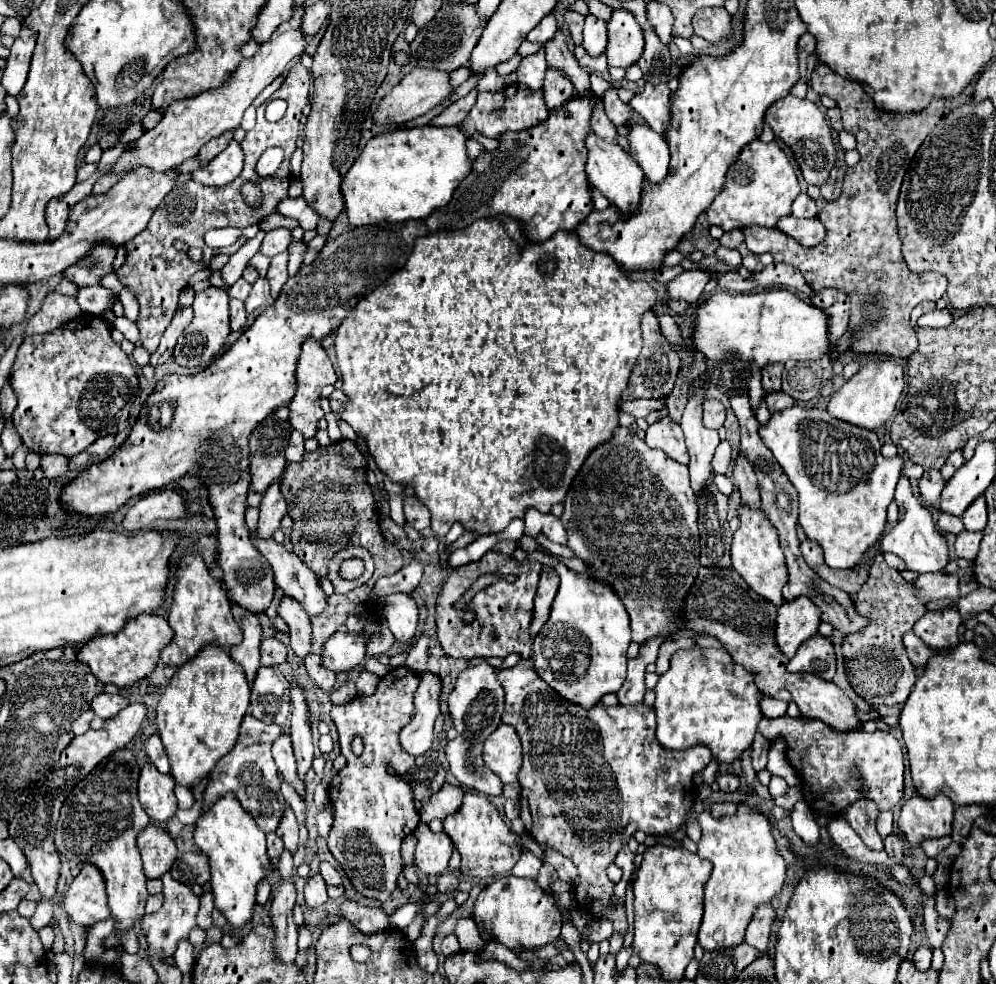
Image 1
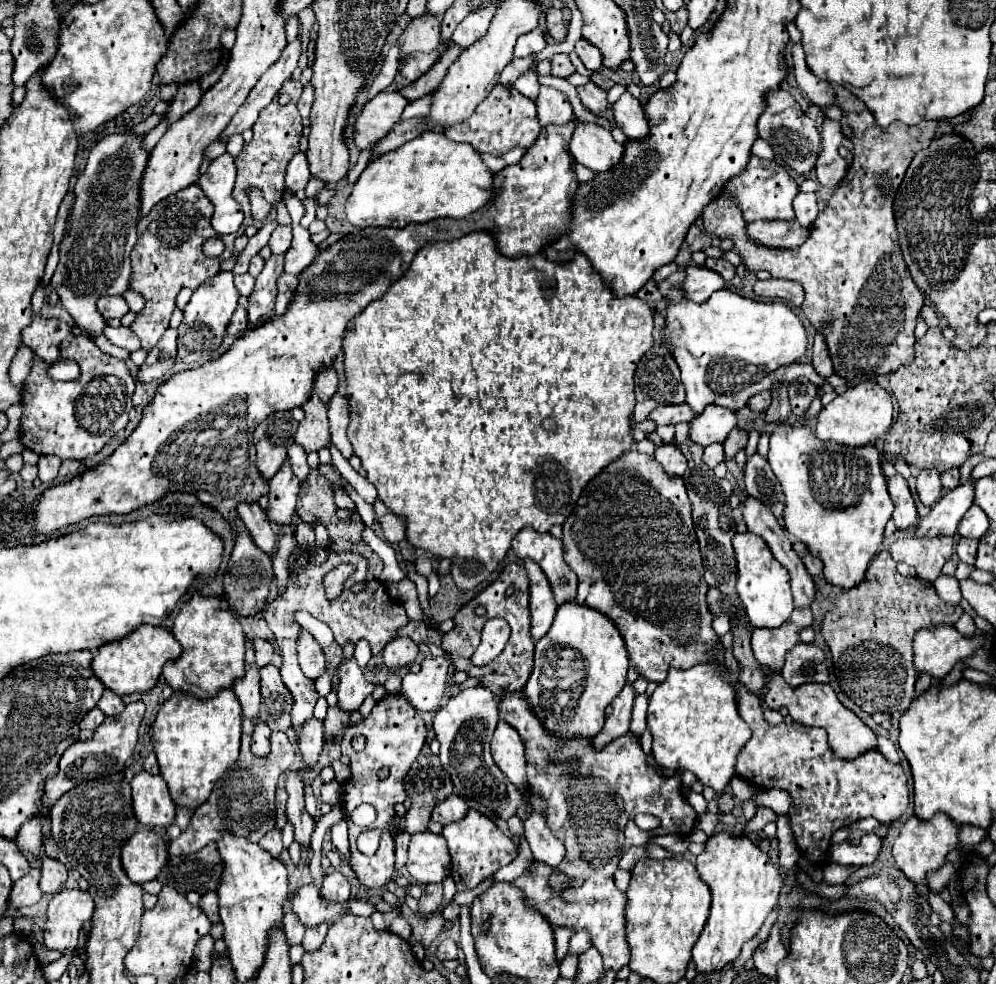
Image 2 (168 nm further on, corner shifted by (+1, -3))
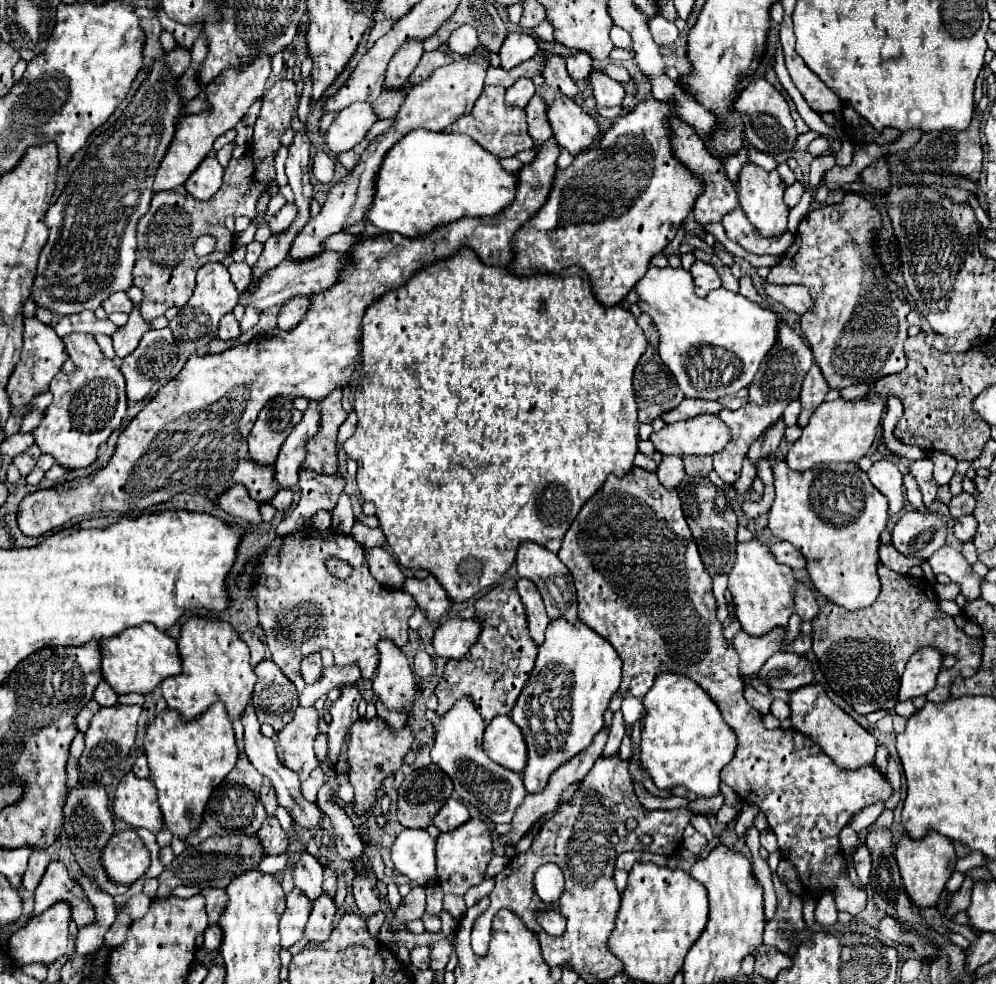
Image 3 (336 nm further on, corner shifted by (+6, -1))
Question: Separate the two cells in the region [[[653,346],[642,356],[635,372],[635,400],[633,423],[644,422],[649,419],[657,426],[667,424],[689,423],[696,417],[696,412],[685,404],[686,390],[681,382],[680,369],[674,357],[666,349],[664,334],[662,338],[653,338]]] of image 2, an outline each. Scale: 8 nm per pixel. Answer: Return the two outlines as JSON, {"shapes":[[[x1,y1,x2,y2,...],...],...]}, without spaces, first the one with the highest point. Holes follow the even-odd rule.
{"shapes":[[[662,334,662,338,658,338,658,340,653,338,653,340,653,346,642,356,635,372,634,424,649,419,650,413,658,407,685,403,686,390,681,382,680,369,678,369,674,357,666,349,664,334]],[[675,404,658,407,649,415,649,420,656,422,657,426,667,426,667,424,689,423,696,417,696,412,688,404]]]}

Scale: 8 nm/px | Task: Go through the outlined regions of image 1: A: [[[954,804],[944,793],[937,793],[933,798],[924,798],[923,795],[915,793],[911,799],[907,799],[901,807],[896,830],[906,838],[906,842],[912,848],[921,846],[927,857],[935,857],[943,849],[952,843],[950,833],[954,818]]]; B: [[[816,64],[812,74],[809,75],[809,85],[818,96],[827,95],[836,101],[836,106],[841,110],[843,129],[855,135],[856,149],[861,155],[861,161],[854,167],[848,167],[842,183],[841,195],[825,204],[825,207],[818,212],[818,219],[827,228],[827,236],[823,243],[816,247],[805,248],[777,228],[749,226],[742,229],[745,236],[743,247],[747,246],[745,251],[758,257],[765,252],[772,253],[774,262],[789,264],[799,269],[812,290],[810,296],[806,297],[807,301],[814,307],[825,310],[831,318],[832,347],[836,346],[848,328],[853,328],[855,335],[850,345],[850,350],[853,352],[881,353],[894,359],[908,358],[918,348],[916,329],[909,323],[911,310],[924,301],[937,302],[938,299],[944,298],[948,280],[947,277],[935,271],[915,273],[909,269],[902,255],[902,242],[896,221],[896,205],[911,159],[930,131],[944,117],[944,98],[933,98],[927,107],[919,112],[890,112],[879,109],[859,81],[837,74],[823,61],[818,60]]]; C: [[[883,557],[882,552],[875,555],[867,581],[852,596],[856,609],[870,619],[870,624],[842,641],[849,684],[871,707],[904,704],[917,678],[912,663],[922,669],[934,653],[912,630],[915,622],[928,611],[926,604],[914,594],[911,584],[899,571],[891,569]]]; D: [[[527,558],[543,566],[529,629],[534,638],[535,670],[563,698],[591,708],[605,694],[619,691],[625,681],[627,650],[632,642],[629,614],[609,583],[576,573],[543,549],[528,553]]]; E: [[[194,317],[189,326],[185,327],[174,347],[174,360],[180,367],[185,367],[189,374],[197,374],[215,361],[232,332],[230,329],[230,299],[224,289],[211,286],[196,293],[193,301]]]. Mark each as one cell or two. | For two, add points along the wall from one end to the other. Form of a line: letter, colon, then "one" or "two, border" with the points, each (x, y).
A: two, border (949, 836), (927, 837), (920, 844)
B: two, border (812, 291), (824, 287), (842, 290), (847, 295), (850, 303), (848, 327)
C: two, border (911, 630), (907, 631), (901, 639), (904, 650), (912, 662)
D: two, border (543, 566), (548, 566), (555, 572), (559, 585), (550, 606), (548, 619), (534, 637)
E: one

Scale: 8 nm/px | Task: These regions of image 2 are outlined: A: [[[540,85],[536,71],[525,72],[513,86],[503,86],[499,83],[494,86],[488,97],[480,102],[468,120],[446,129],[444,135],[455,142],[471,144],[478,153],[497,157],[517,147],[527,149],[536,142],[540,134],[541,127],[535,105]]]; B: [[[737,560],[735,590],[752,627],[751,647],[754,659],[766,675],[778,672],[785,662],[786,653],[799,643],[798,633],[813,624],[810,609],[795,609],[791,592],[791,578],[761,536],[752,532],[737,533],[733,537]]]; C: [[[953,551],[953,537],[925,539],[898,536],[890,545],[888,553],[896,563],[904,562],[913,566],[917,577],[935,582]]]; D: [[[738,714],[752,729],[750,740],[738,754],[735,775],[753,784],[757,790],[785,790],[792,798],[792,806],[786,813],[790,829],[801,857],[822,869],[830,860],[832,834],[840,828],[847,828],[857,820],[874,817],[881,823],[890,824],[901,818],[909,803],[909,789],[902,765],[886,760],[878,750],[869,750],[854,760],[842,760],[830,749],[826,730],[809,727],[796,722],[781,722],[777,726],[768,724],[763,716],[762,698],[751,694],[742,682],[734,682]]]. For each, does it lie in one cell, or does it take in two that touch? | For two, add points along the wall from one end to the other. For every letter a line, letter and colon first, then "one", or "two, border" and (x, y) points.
A: two, border (513, 86), (523, 94), (534, 101)
B: two, border (794, 608), (790, 615), (777, 627), (758, 628), (754, 626), (752, 628)
C: one
D: one

